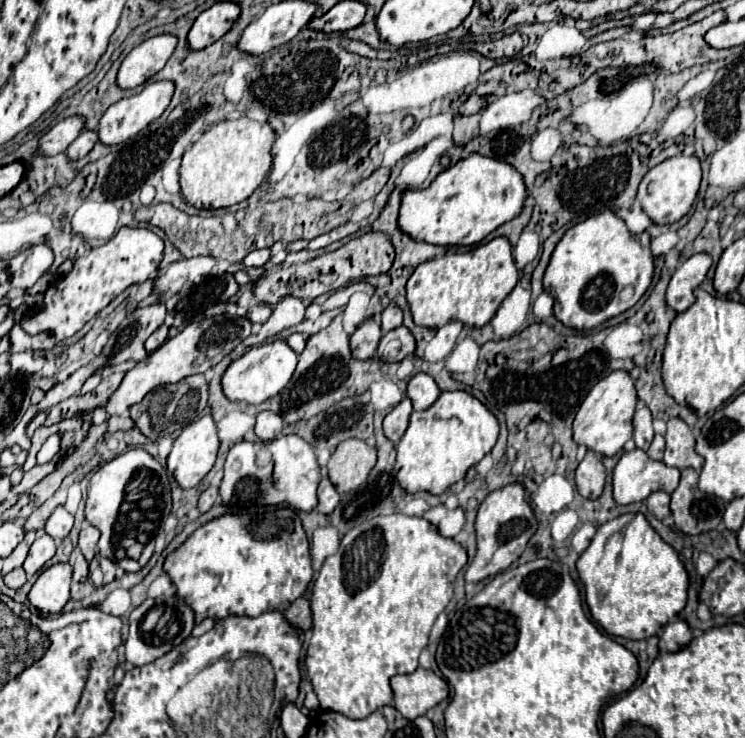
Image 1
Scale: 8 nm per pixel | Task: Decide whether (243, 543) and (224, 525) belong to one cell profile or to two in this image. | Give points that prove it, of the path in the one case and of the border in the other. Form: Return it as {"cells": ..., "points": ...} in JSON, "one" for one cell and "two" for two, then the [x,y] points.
{"cells":"one","points":[[235,533]]}

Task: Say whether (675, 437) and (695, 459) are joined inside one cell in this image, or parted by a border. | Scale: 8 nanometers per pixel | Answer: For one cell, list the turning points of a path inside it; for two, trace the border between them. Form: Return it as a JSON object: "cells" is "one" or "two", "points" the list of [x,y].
{"cells":"one","points":[[682,449]]}

